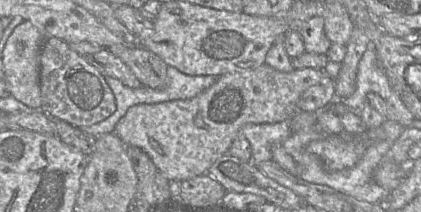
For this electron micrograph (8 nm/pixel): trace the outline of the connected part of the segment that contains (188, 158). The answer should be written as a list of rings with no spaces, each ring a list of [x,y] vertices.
[[[263,63],[253,70],[219,76],[210,87],[193,98],[131,106],[116,124],[114,133],[127,146],[144,150],[169,181],[184,181],[207,173],[219,157],[228,153],[233,140],[244,125],[281,122],[302,111],[298,108],[298,100],[303,92],[326,78],[324,70],[303,68],[281,72]]]

